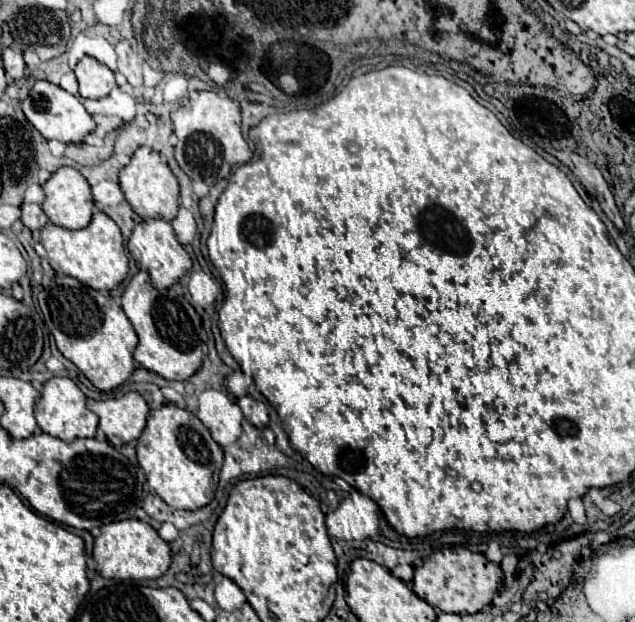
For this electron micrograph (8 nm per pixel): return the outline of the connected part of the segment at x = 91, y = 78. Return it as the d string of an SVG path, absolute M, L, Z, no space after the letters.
M83 56L75 66L75 76L79 82L79 96L99 100L107 96L117 84L115 74L101 62L91 56Z

